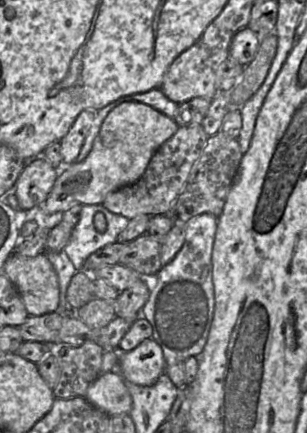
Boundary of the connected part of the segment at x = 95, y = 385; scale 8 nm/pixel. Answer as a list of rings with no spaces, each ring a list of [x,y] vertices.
[[[102,373],[87,389],[84,396],[91,404],[111,417],[129,414],[132,398],[121,375]]]

